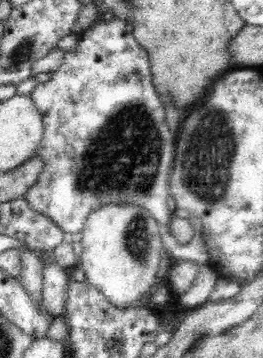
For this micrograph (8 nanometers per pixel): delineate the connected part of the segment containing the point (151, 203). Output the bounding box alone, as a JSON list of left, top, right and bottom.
[23,17,210,266]

